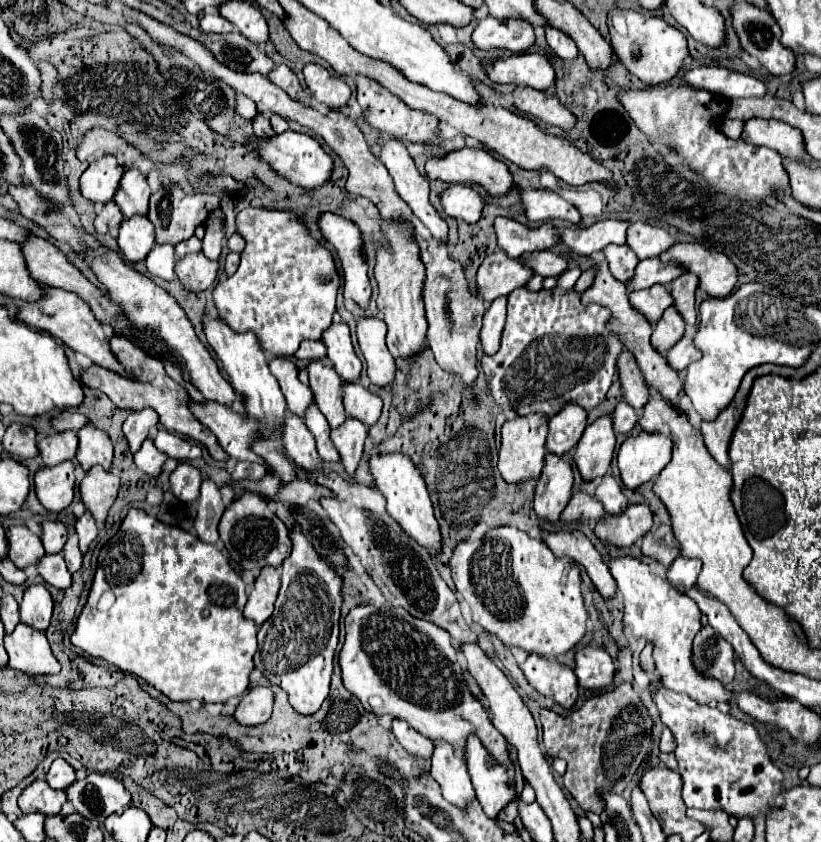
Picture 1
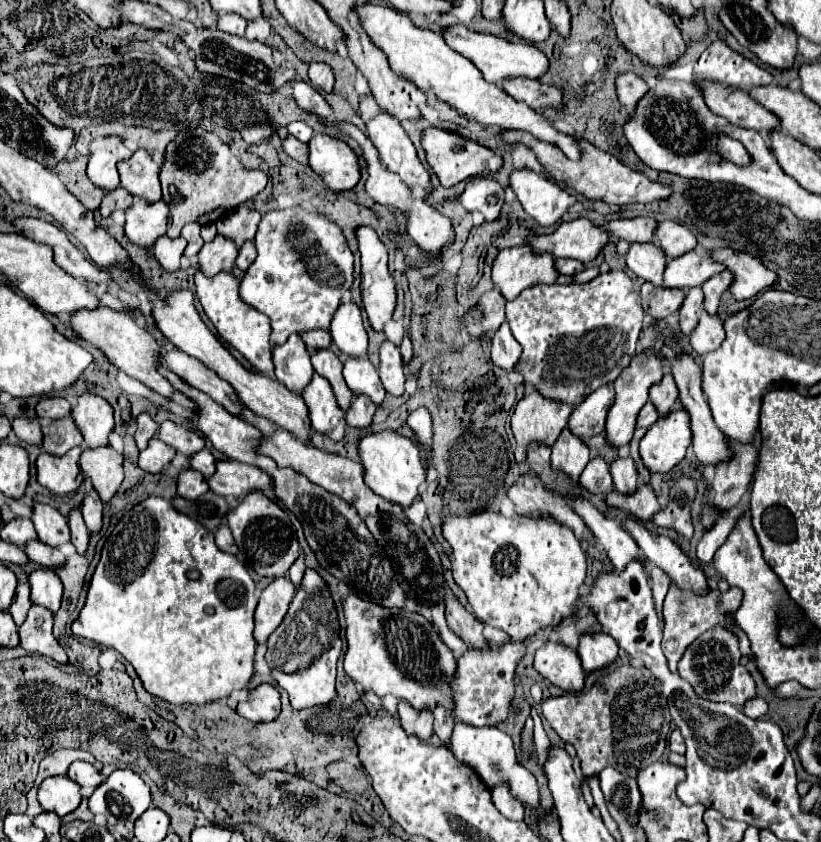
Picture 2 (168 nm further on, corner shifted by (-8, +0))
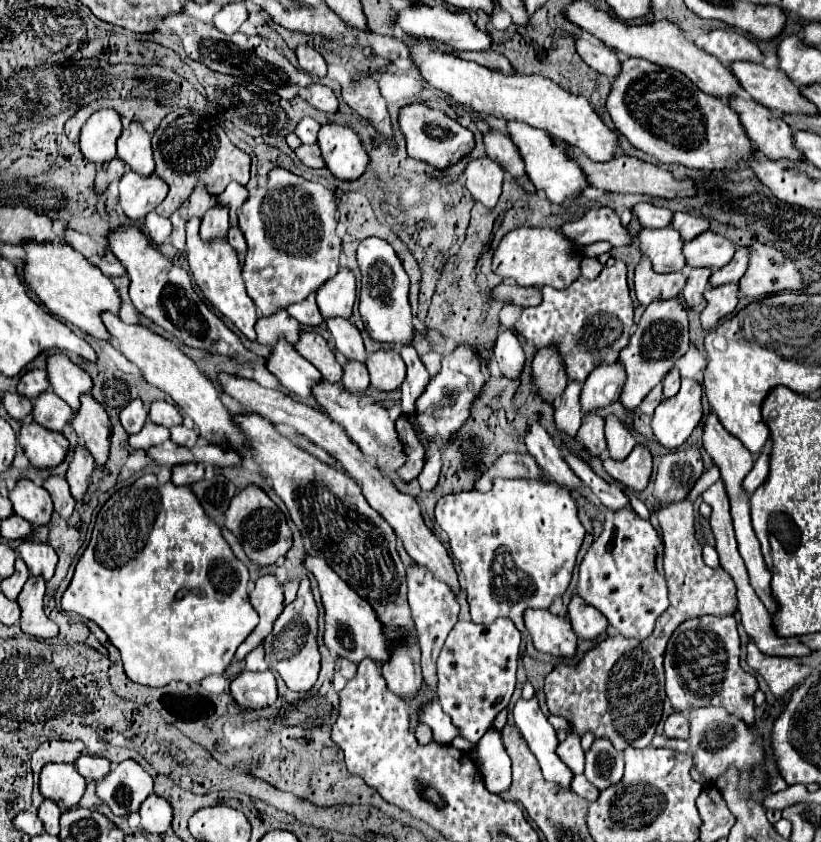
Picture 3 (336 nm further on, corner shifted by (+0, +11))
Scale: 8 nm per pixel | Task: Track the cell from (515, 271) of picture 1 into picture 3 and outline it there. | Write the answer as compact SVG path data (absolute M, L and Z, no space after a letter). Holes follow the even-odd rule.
M521 227L509 231L495 247L491 269L495 275L513 279L517 285L551 285L555 289L565 289L565 285L571 285L579 277L579 261L581 257L577 257L577 247L559 231L541 227Z

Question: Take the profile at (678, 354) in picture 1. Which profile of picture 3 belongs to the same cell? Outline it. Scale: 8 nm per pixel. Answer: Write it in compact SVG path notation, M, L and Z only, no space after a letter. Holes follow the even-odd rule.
M721 285L717 289L705 291L705 309L701 311L701 327L705 331L711 331L719 319L723 319L727 313L733 313L737 305L737 285Z

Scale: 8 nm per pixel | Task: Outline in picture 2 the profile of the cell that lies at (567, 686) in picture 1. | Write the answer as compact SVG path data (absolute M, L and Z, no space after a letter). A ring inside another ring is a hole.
M545 642L535 652L535 670L565 692L583 690L585 672L581 660L577 652L565 644Z

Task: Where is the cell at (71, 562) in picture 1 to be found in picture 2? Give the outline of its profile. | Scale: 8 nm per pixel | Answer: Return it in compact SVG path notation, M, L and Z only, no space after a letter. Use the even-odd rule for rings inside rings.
M75 508L67 514L67 522L69 522L69 528L71 528L71 542L75 544L77 552L83 554L87 550L87 542L89 542L89 530L85 526L85 520L81 516L81 510Z

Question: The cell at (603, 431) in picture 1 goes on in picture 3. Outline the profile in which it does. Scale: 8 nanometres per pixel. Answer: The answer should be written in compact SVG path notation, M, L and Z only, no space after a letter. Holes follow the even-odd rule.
M653 301L637 323L629 345L619 353L619 363L625 367L627 381L621 391L621 405L627 411L639 407L645 395L665 377L665 373L675 365L675 361L689 349L689 329L687 329L687 309L677 301Z

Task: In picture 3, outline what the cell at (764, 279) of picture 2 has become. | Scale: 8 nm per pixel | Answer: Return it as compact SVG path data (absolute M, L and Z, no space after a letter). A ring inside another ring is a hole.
M763 243L749 245L749 267L739 281L739 289L749 297L763 297L781 291L801 291L803 277L791 259Z

